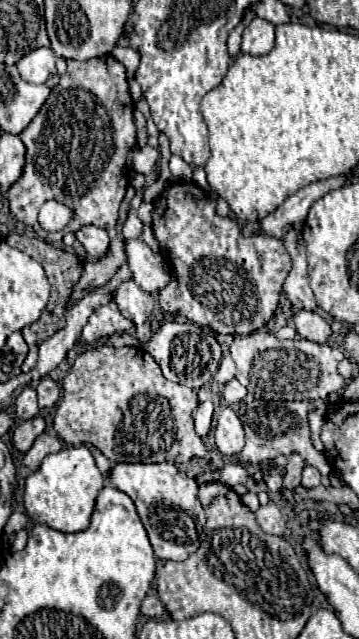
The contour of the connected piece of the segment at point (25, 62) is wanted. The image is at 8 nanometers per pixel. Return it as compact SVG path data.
M40 47L36 51L30 51L30 55L24 55L16 63L16 67L18 67L24 81L28 81L28 83L46 83L46 79L56 73L54 61L56 61L54 51L48 49L48 47Z

